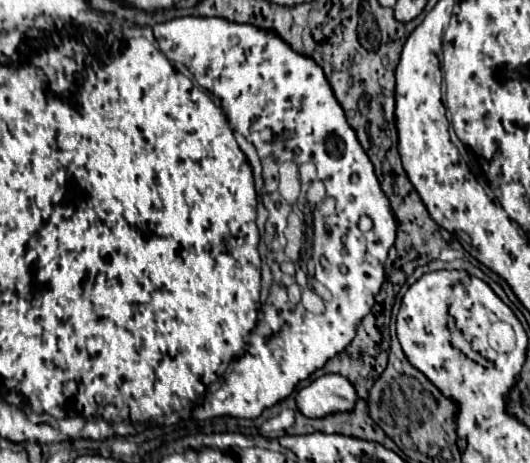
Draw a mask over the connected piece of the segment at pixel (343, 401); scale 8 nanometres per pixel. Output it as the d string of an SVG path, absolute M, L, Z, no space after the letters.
M323 375L297 393L297 407L305 417L321 419L335 413L349 413L357 405L357 391L343 375Z

